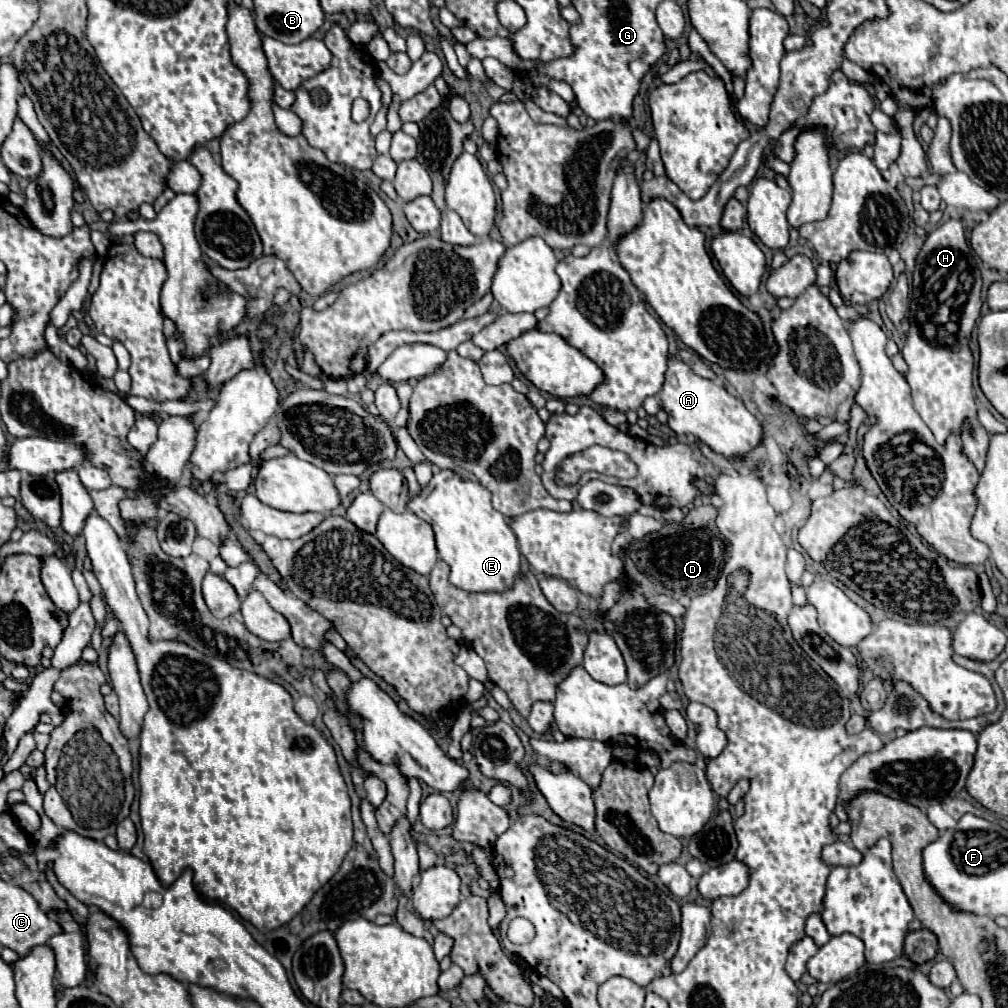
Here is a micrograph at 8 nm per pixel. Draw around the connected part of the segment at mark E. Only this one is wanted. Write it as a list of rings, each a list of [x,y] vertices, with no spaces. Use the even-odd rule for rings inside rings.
[[[437,470],[417,496],[411,496],[407,508],[429,522],[435,530],[439,556],[451,566],[449,582],[469,592],[507,590],[521,572],[517,538],[505,516],[491,504],[491,492],[471,480],[463,480],[453,470]]]

